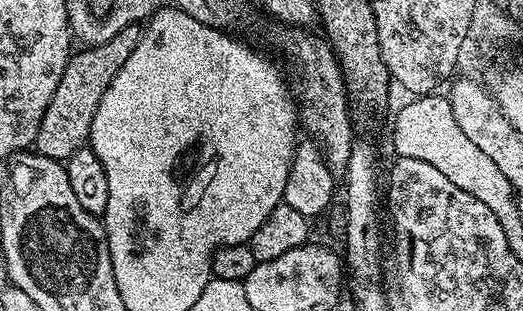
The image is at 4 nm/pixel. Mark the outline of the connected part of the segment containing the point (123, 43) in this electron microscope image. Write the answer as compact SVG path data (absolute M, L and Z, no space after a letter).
M130 24L119 30L109 41L98 44L97 47L84 47L72 53L66 64L65 74L57 84L53 98L42 116L41 126L38 127L34 149L40 156L53 158L63 162L90 139L93 115L108 88L109 82L116 76L117 71L125 64L129 54L136 49L137 42L143 35L139 24Z

